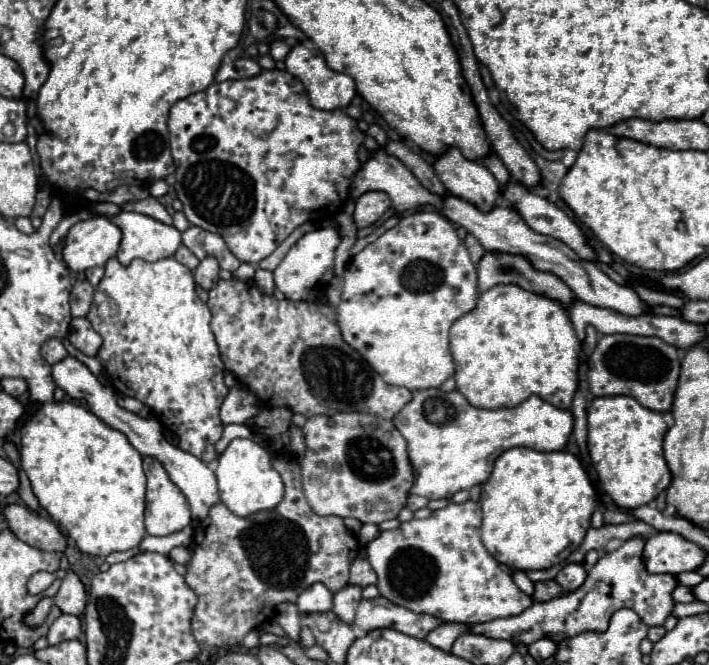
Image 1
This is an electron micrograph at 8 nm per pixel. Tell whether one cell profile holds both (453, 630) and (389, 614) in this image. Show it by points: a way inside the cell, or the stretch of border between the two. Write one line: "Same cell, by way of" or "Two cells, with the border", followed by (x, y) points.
Two cells, with the border (425, 640), (425, 637), (429, 634), (429, 631), (436, 629), (439, 625), (441, 625), (442, 622)

